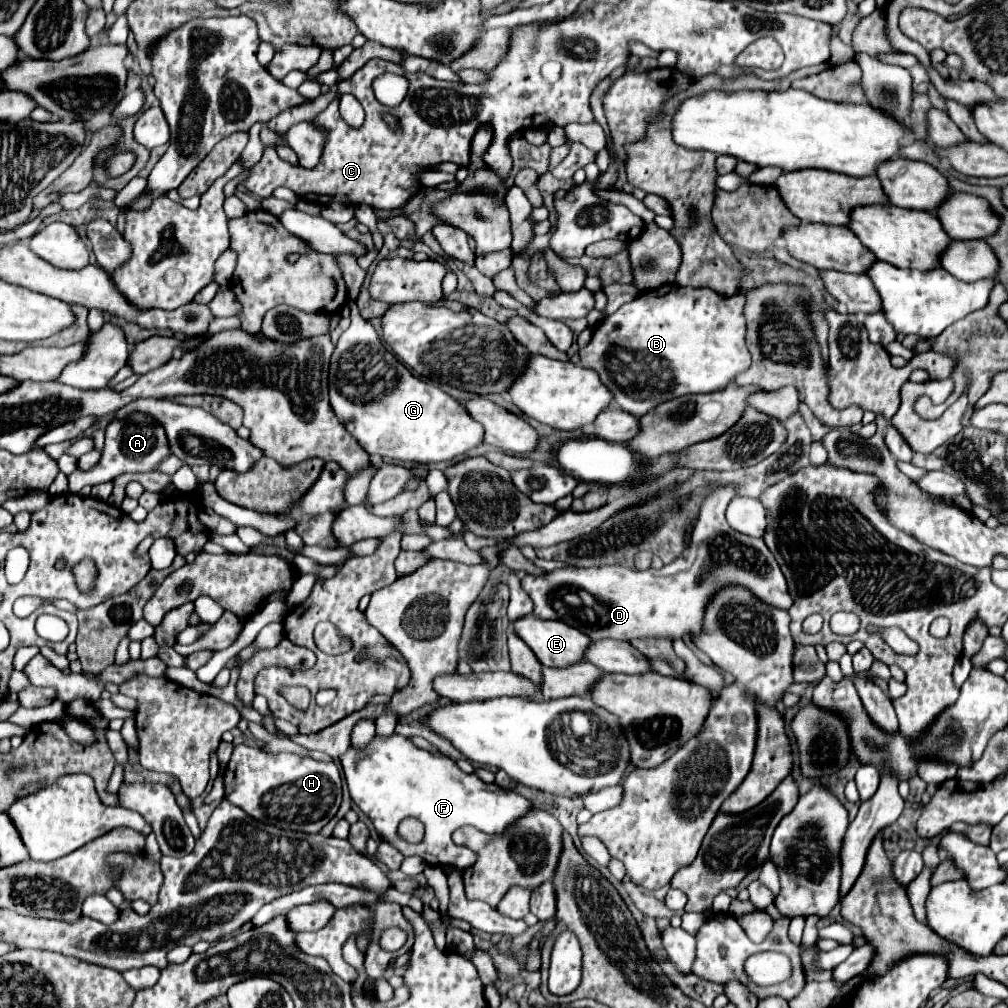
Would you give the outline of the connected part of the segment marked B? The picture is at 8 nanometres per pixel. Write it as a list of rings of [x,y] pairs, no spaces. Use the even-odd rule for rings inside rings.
[[[665,284],[657,290],[643,292],[597,326],[591,342],[579,350],[581,366],[593,368],[615,394],[615,404],[635,416],[645,416],[653,406],[679,396],[723,390],[737,374],[751,366],[751,354],[745,346],[743,304],[745,298],[725,298],[711,288]]]

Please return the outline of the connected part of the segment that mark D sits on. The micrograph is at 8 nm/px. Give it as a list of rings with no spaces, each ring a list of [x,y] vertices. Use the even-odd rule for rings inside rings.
[[[731,486],[711,492],[695,522],[689,544],[671,564],[659,570],[629,570],[619,565],[601,568],[563,568],[545,576],[523,576],[521,588],[531,596],[535,614],[543,620],[561,620],[585,632],[593,642],[603,638],[667,638],[677,640],[697,636],[703,626],[707,604],[725,586],[747,586],[753,596],[769,606],[789,610],[793,600],[787,592],[785,576],[765,546],[763,538],[751,538],[733,530],[725,518],[727,504],[733,500]]]

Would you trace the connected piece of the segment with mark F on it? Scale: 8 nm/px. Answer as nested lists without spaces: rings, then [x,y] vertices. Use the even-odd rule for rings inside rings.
[[[401,734],[375,738],[363,752],[349,748],[341,756],[341,764],[353,802],[371,818],[377,834],[403,856],[417,854],[431,866],[455,866],[459,870],[473,866],[477,854],[451,840],[457,828],[473,826],[489,836],[505,834],[517,818],[535,808],[515,790],[487,784],[477,774],[465,774],[451,758],[421,750]],[[405,816],[415,816],[423,822],[425,838],[419,844],[409,844],[397,836],[397,826]]]

